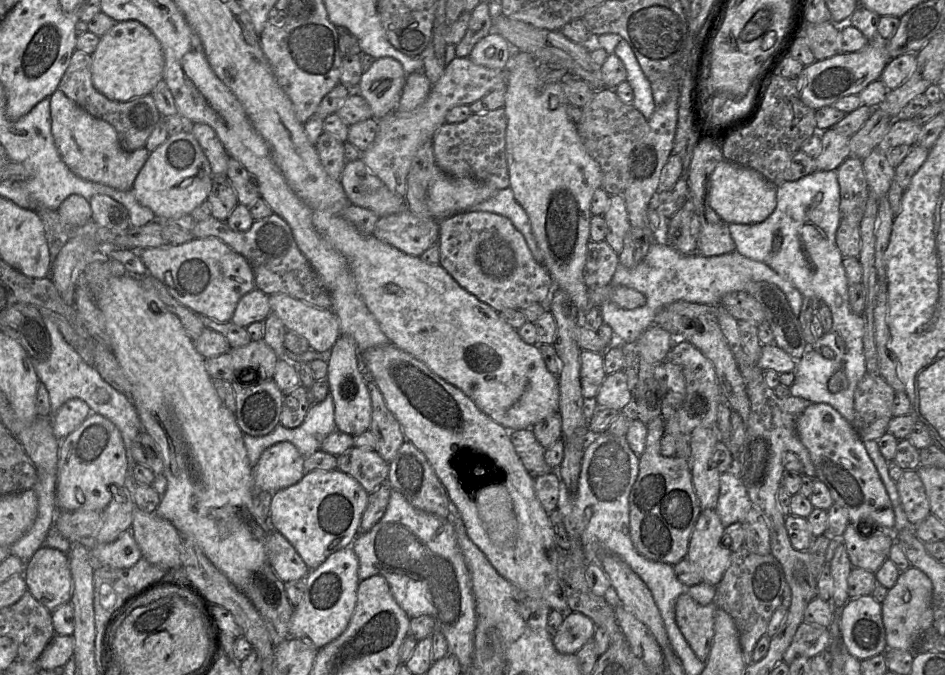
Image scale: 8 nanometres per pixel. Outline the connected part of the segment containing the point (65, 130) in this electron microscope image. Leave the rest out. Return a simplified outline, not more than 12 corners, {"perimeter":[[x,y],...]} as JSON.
{"perimeter":[[61,90],[52,136],[82,179],[131,190],[150,152]]}

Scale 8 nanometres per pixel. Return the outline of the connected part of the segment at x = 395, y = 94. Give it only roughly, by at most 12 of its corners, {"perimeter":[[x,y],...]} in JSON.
{"perimeter":[[391,57],[375,59],[356,92],[379,120],[397,108],[406,77]]}

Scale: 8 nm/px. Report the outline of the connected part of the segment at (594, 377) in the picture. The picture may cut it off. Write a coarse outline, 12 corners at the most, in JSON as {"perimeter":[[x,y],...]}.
{"perimeter":[[581,350],[582,396],[595,399],[606,377],[603,353]]}

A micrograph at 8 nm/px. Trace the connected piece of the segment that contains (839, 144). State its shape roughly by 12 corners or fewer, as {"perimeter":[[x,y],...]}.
{"perimeter":[[821,133],[817,170],[837,170],[850,156],[850,137]]}

